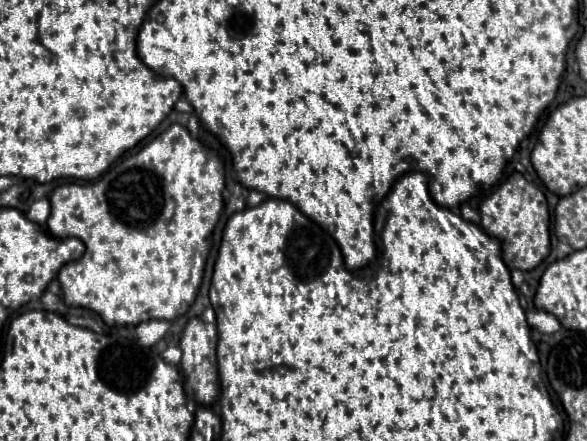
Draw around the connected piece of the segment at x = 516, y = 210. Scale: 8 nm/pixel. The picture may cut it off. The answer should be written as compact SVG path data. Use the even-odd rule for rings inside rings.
M512 173L504 183L496 187L496 191L480 203L480 225L488 235L500 239L504 263L508 269L530 271L538 267L550 253L550 231L548 231L548 203L544 193L528 183L520 173Z

